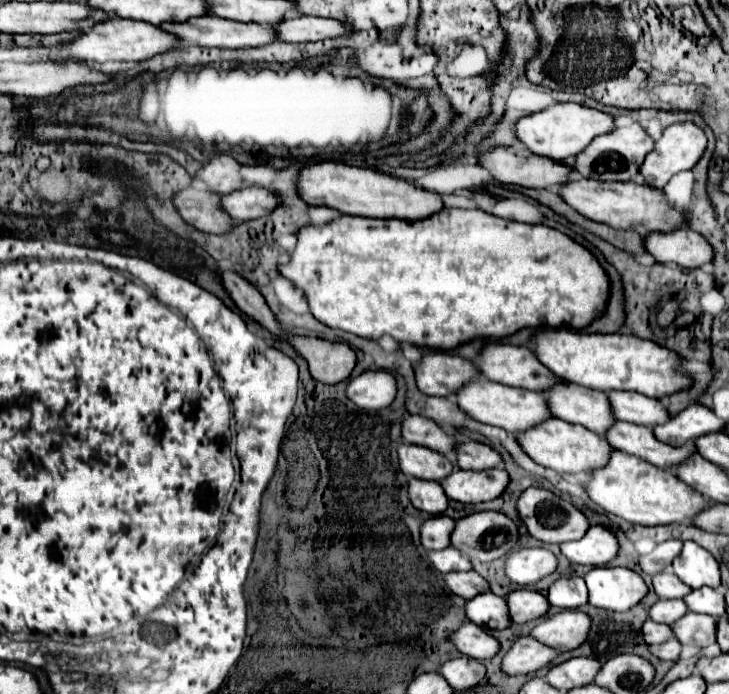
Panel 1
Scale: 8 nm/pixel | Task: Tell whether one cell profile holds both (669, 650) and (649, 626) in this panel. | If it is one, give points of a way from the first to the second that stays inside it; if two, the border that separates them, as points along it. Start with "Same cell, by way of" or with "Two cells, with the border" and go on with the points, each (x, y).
Two cells, with the border (649, 646), (653, 644), (664, 643), (664, 641), (667, 641), (669, 638), (672, 638), (673, 636)

